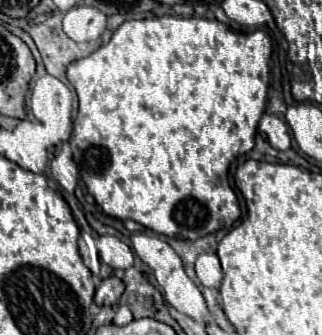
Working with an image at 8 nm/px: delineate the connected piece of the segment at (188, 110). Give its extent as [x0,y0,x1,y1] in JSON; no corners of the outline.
[67,17,271,239]

